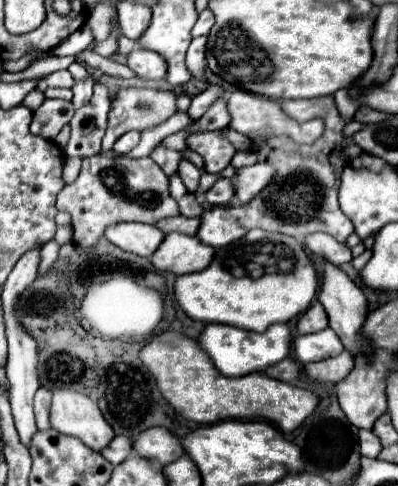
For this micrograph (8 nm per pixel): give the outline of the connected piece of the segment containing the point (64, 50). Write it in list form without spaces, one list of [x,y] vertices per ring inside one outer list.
[[[83,25],[83,29],[79,29],[79,33],[73,33],[71,37],[67,37],[67,41],[63,41],[59,47],[51,49],[49,55],[55,55],[55,57],[77,55],[83,49],[87,49],[89,45],[91,45],[91,29],[87,25]]]

